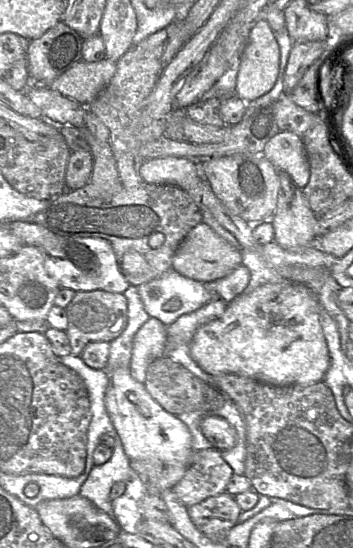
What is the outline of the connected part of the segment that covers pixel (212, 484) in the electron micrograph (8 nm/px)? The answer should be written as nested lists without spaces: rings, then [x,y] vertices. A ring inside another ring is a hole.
[[[216,448],[194,451],[185,475],[172,491],[186,507],[190,507],[226,492],[233,474],[232,468]]]

